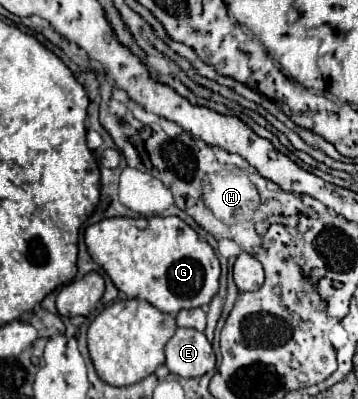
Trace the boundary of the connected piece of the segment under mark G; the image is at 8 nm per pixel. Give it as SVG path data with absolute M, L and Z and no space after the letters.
M114 217L94 223L84 233L84 243L90 257L108 273L118 291L128 299L144 299L162 313L176 315L180 309L194 309L208 305L218 291L220 263L214 249L206 241L198 241L198 235L178 217Z

